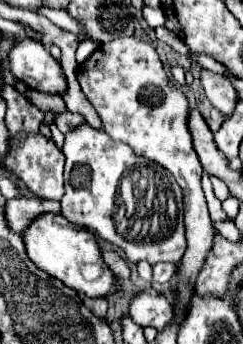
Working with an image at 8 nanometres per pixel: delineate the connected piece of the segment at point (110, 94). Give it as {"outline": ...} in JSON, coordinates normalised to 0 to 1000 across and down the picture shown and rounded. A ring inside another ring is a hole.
{"outline":[[[481,110],[424,128],[325,203],[325,244],[342,273],[383,302],[424,349],[424,378],[490,413],[531,419],[564,453],[663,477],[695,494],[753,552],[761,587],[761,663],[770,663],[770,727],[745,756],[745,866],[778,866],[802,808],[835,773],[877,698],[877,645],[852,616],[844,570],[827,552],[827,471],[802,448],[794,407],[770,366],[778,297],[761,273],[695,238],[671,186],[613,122],[572,110]]]}

